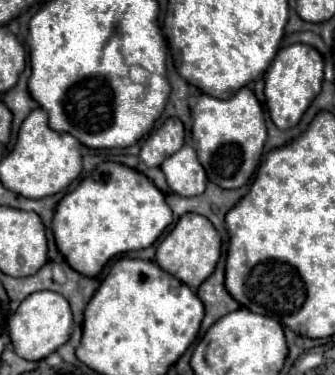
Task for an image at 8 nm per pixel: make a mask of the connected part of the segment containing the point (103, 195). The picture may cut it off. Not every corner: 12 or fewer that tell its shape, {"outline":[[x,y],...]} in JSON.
{"outline":[[104,161],[60,199],[56,245],[97,277],[170,223],[146,175]]}

